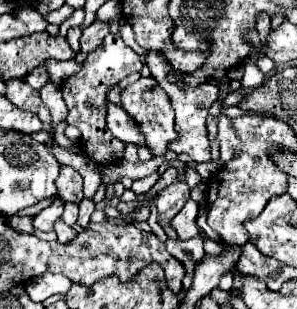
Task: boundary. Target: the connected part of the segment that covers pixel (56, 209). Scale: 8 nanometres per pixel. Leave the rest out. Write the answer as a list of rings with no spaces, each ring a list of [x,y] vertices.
[[[56,196],[54,202],[52,202],[48,208],[44,208],[38,216],[34,216],[32,226],[34,226],[36,230],[50,232],[50,230],[52,230],[52,224],[62,216],[62,210],[64,210],[64,202],[62,202],[60,196]]]

